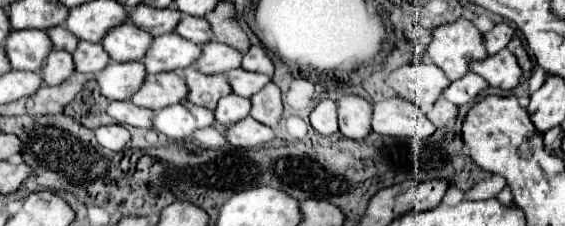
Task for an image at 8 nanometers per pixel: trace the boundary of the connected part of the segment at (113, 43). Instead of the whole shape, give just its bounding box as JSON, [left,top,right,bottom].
[102,22,152,62]

